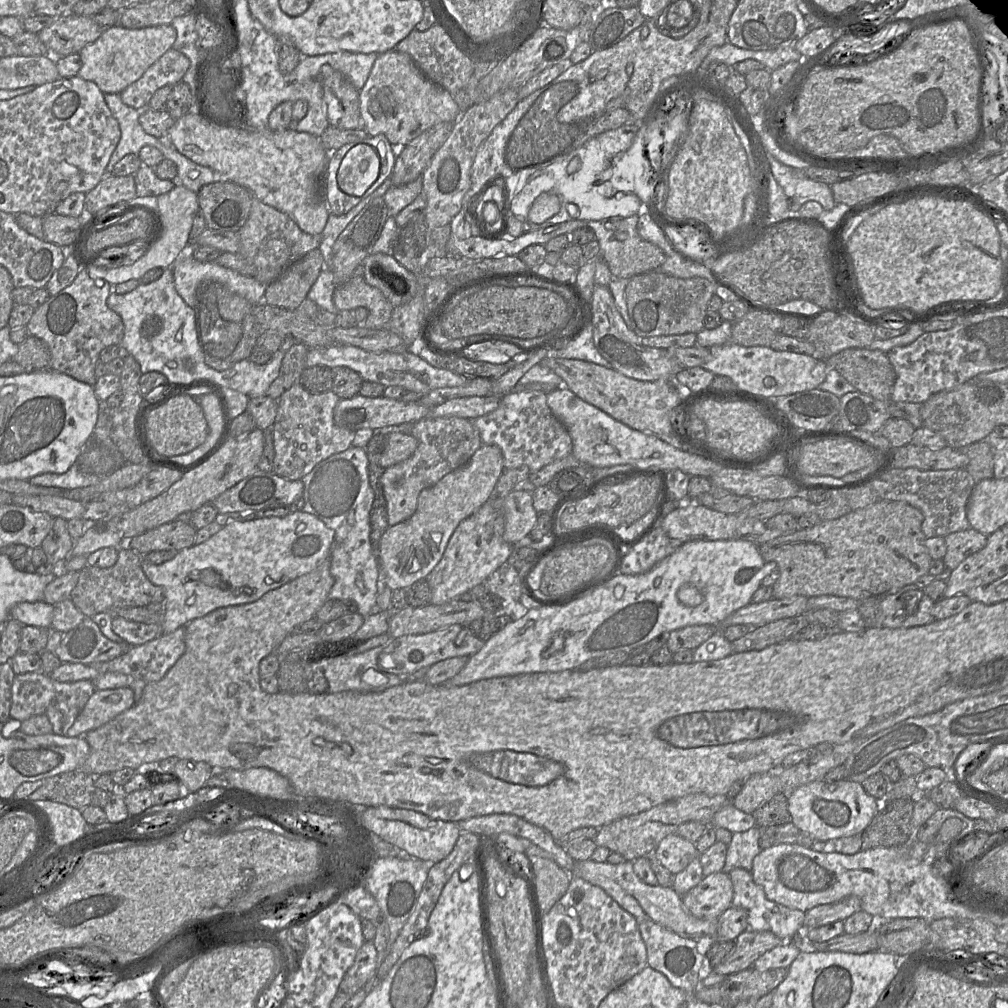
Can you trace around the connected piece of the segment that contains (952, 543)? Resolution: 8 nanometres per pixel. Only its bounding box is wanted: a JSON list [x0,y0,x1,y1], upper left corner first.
[943,527,987,570]

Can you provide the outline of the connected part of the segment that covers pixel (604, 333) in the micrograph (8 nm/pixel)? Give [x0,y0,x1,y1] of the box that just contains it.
[590,286,684,382]

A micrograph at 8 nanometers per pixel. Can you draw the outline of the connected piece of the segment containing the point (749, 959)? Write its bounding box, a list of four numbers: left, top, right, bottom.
[706,930,784,975]

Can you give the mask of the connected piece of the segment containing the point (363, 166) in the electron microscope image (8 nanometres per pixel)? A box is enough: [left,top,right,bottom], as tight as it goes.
[338,143,380,197]

